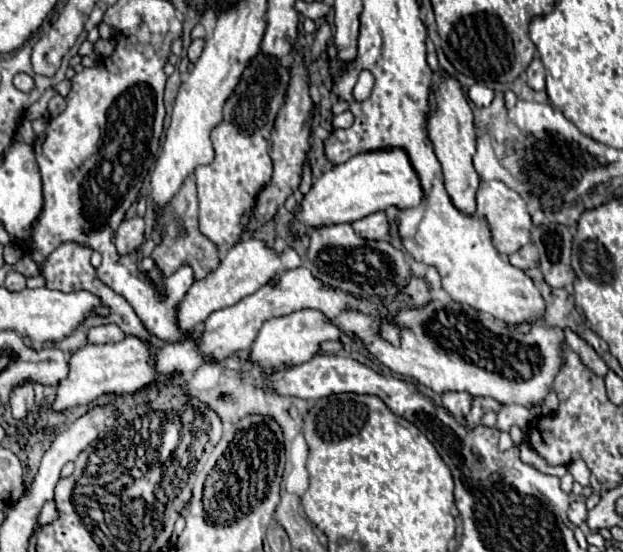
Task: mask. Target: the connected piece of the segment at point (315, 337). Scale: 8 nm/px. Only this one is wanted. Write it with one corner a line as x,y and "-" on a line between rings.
309,308
297,310
289,316
273,318
263,324
261,332
257,334
257,340
251,346
251,358
257,360
261,366
265,366
269,372
281,372
289,364
303,364
311,360
319,352
323,342
339,340
339,336
341,332
337,330
337,326
331,324
331,320
323,312

